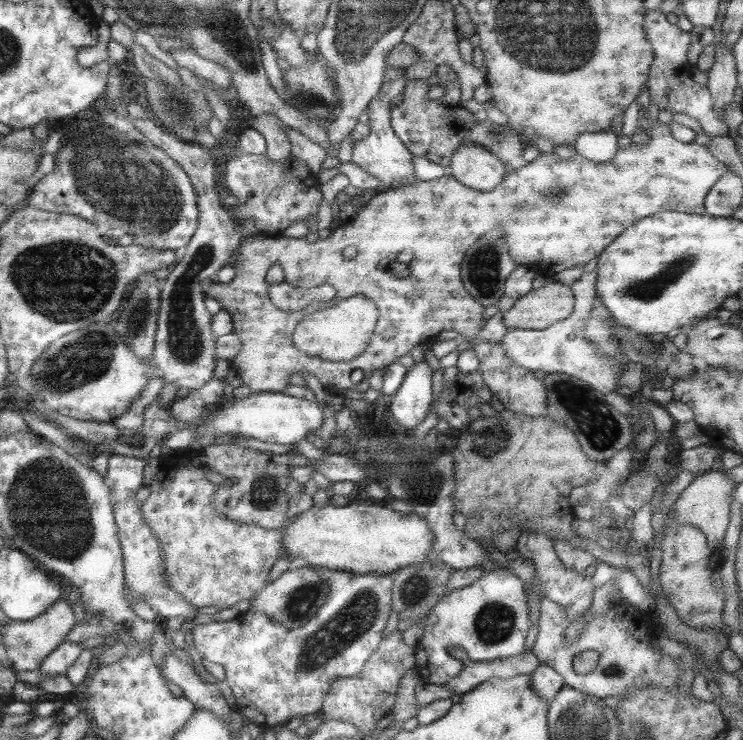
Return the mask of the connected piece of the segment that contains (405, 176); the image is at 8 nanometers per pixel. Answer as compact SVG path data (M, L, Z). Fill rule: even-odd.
M405 72L397 75L391 81L383 81L380 85L379 91L374 98L371 98L367 106L368 112L368 126L369 131L367 136L362 139L357 139L352 143L351 159L349 162L359 166L373 176L375 180L379 181L380 189L394 189L403 187L417 181L413 176L413 164L411 164L411 157L413 157L407 150L406 146L395 136L390 126L390 110L389 102L391 99L403 91L406 84Z

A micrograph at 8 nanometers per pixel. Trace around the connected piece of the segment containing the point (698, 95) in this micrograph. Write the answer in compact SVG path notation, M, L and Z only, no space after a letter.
M658 9L646 10L643 33L652 50L652 61L645 84L649 103L655 104L657 110L668 110L671 114L681 113L697 119L701 129L711 137L727 135L727 125L714 113L714 103L707 87L691 79L693 65L685 59L690 34L669 24L665 19L665 14Z

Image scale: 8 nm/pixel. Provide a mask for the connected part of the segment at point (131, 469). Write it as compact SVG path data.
M109 455L104 475L104 482L110 489L115 534L121 548L124 586L128 586L128 592L137 602L145 602L157 615L181 616L184 627L191 626L190 620L197 612L166 584L161 547L141 515L140 504L134 500L137 490L142 488L143 465L143 459Z

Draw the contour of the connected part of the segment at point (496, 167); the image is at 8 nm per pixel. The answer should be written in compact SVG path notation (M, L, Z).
M463 142L451 152L449 176L457 182L479 192L487 192L502 182L506 175L503 162L481 146Z

